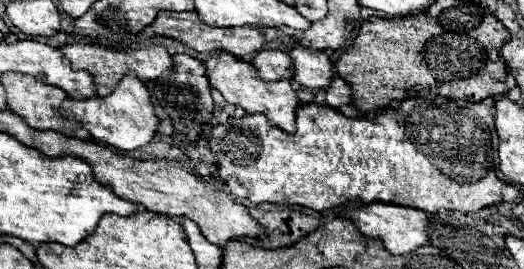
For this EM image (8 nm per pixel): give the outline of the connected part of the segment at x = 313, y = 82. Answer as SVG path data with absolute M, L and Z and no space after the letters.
M294 46L290 50L290 58L294 68L292 82L310 90L322 90L330 84L334 70L330 58L324 52L306 46Z

